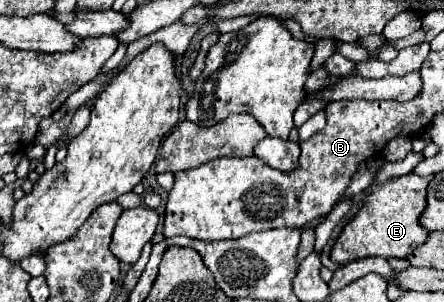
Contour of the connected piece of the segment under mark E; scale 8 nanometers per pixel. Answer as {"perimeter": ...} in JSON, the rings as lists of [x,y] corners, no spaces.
{"perimeter":[[[406,174],[400,178],[390,178],[386,184],[374,184],[366,194],[362,208],[336,238],[330,258],[338,264],[348,264],[366,256],[406,258],[418,244],[424,244],[428,236],[428,232],[418,224],[418,218],[426,208],[428,182],[428,176]]]}

